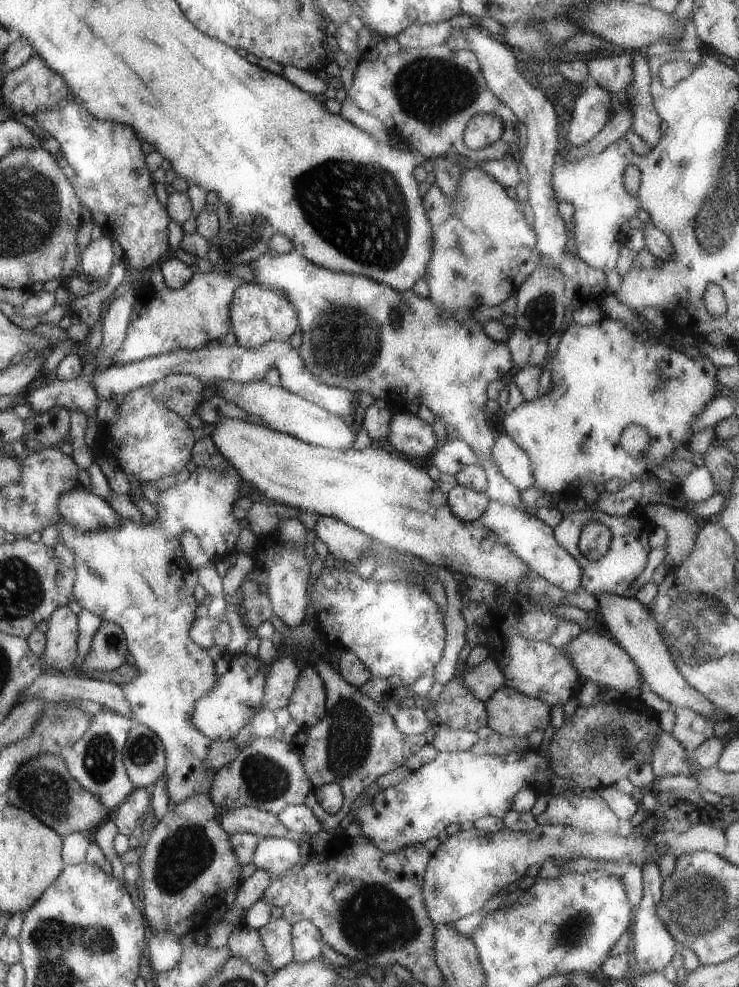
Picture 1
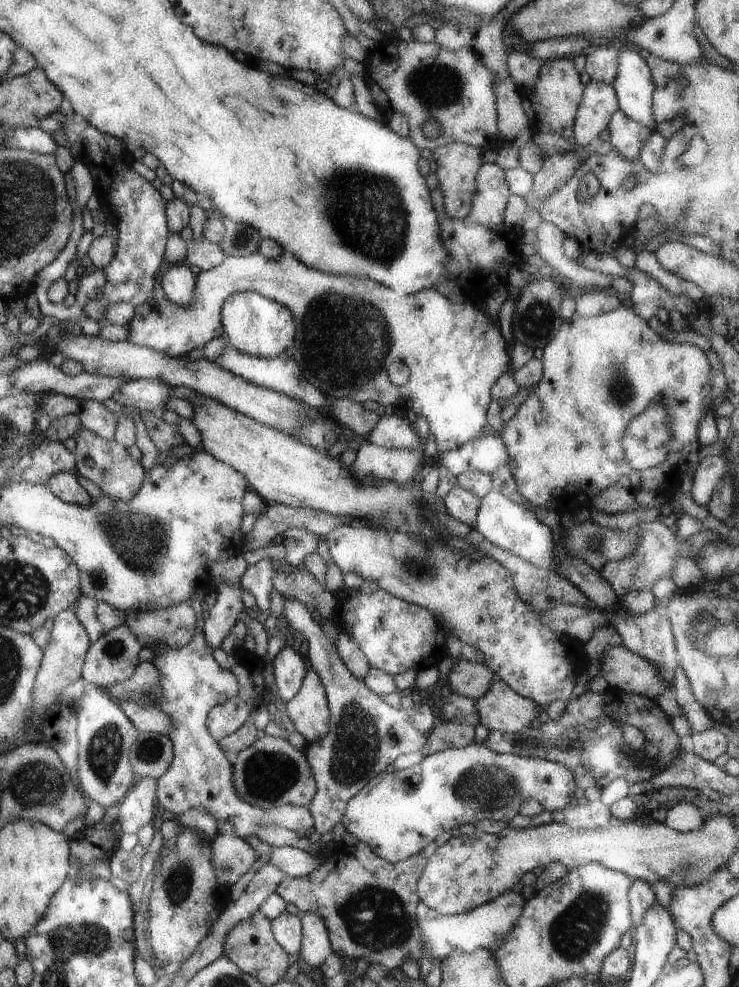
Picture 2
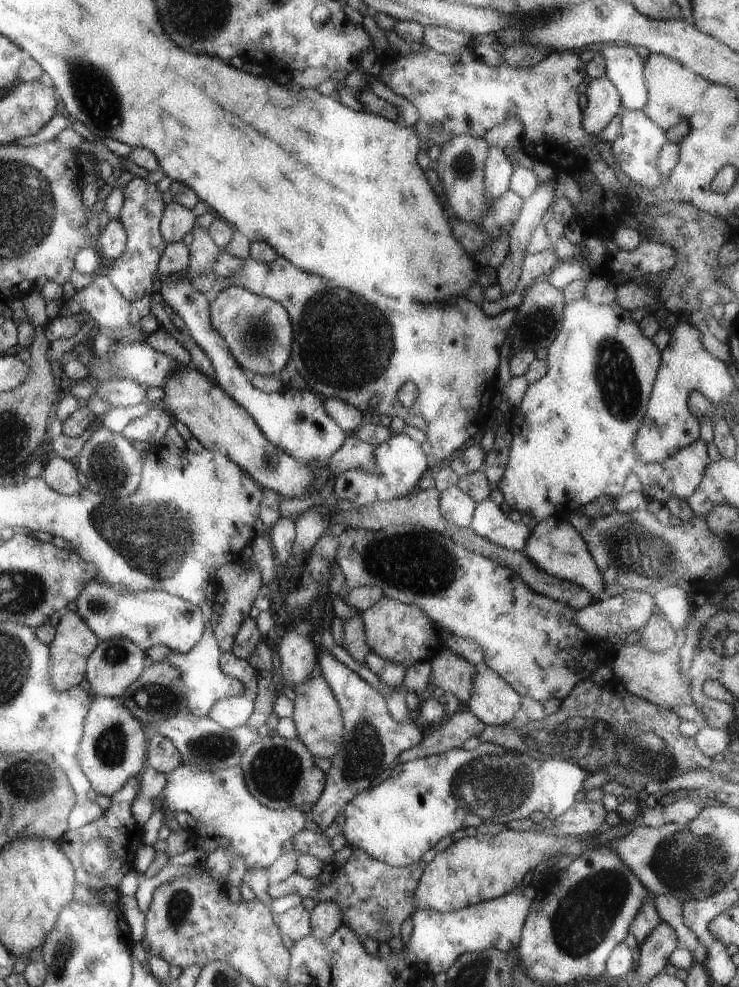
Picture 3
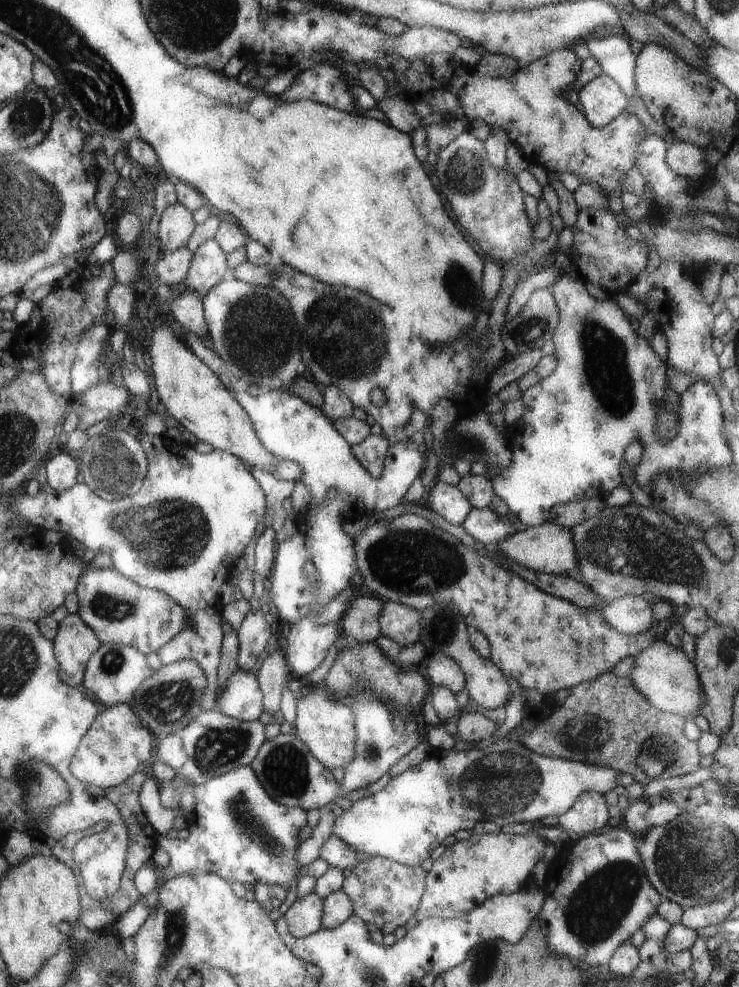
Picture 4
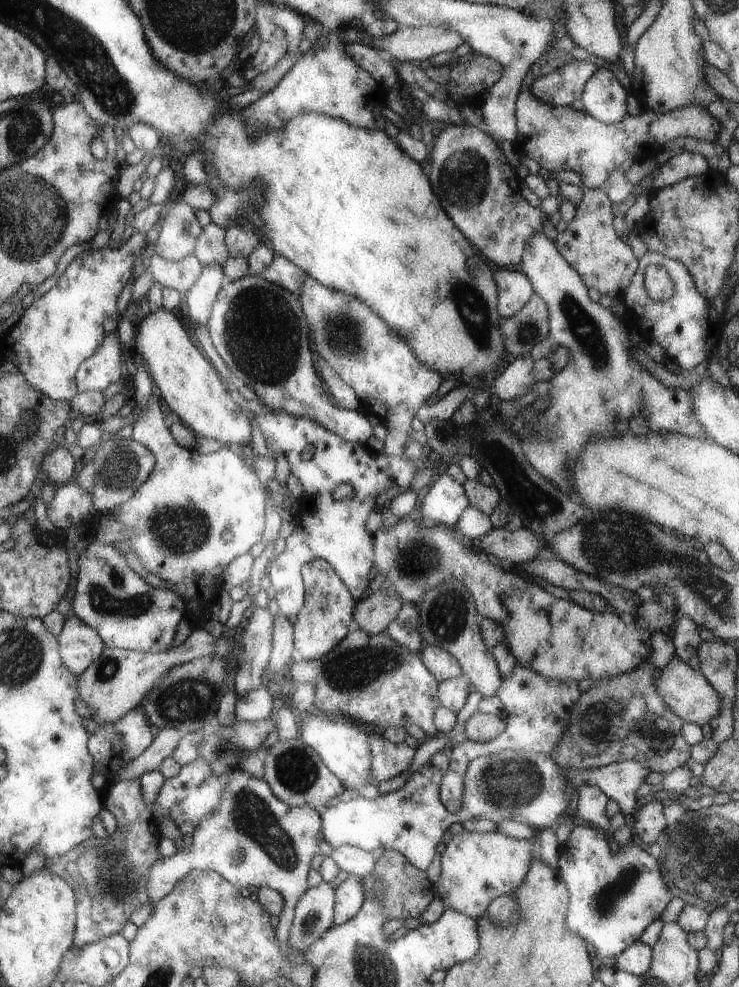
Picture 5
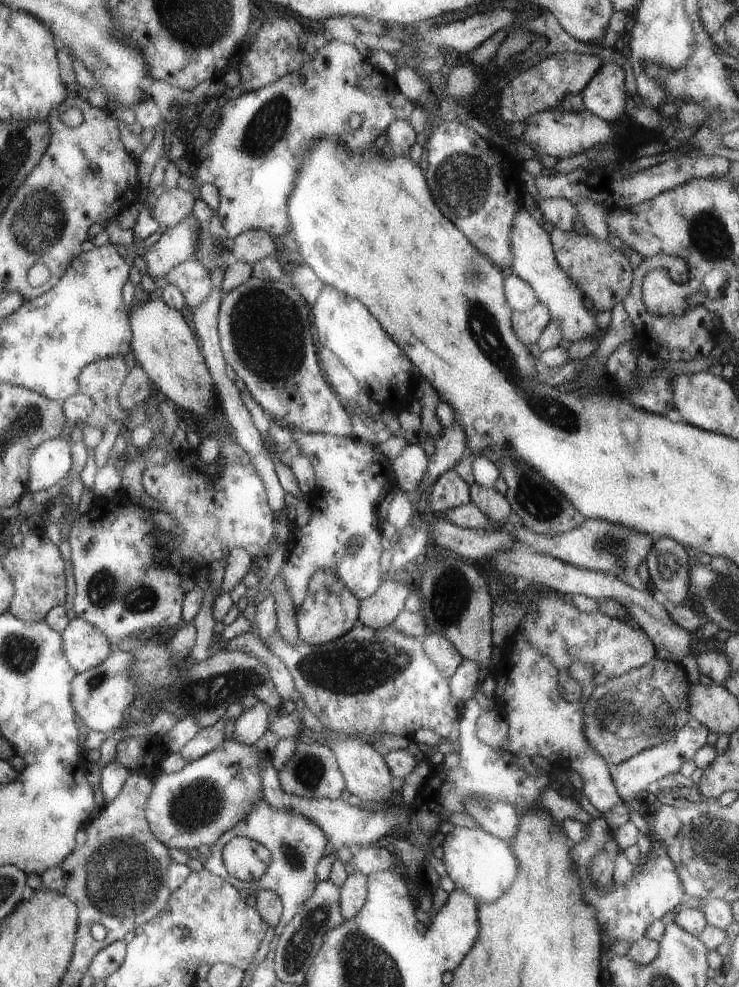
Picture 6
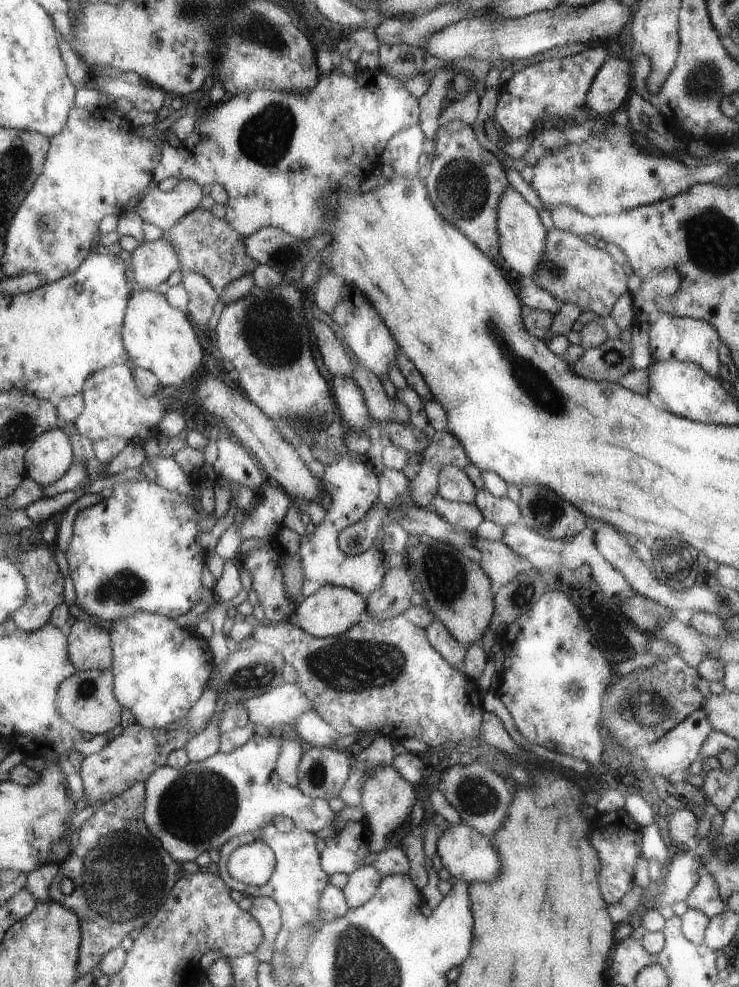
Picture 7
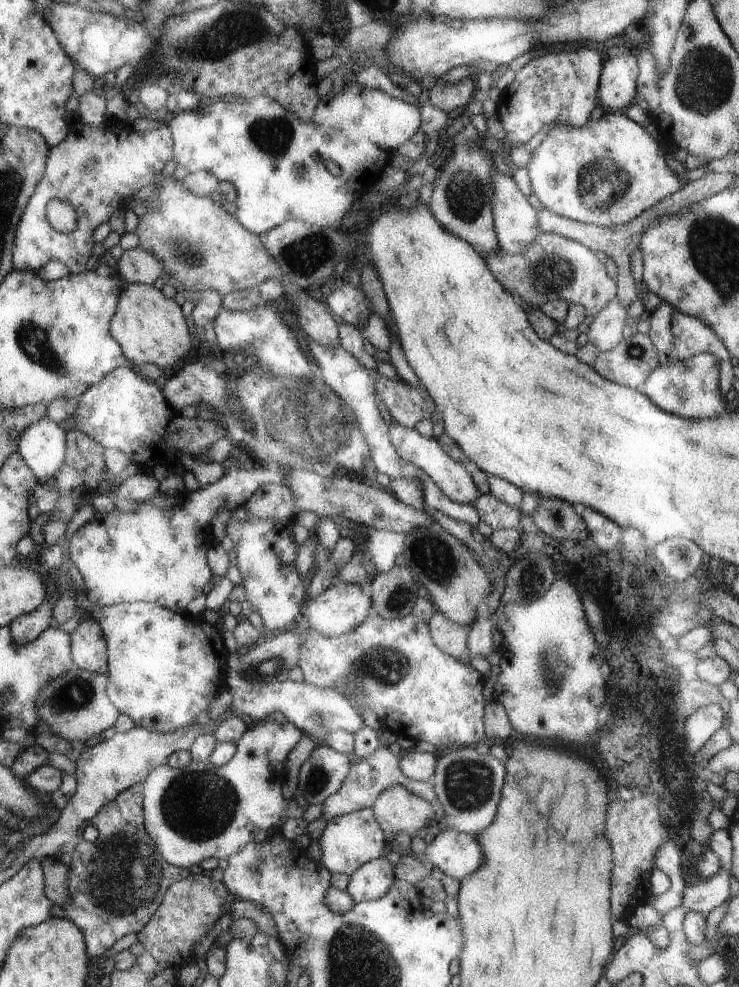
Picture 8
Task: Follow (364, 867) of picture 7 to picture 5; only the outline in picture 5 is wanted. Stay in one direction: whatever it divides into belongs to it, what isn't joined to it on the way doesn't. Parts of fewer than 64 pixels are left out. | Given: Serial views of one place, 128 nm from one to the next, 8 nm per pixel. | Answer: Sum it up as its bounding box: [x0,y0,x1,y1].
[332,875,364,925]

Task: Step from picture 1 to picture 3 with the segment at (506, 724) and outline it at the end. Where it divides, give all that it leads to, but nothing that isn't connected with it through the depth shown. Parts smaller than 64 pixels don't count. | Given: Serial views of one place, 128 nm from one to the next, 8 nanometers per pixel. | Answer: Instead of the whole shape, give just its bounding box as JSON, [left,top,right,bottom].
[462,667,520,726]

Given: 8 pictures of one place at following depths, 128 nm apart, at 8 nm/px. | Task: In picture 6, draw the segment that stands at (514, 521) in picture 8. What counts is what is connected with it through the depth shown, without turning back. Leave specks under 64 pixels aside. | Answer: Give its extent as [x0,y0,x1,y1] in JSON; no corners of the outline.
[470,483,511,524]

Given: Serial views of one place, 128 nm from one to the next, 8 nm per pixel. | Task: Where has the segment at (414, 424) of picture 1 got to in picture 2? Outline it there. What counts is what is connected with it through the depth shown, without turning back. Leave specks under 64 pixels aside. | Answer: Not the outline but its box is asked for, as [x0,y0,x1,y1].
[367,415,423,452]

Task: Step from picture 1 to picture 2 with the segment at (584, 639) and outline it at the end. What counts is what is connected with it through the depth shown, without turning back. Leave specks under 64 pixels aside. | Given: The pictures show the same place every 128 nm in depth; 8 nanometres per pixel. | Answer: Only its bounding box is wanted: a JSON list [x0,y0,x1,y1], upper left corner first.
[598,645,667,700]

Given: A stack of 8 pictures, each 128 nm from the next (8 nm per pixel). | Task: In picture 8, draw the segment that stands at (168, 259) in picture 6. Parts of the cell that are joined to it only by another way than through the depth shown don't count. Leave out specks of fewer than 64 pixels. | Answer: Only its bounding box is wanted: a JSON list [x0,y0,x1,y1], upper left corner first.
[111,246,170,285]

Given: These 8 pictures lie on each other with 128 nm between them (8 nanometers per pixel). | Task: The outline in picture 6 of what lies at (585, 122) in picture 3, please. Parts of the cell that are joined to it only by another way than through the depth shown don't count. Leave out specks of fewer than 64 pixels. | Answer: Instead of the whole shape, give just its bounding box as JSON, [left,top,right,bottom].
[580,63,629,123]

